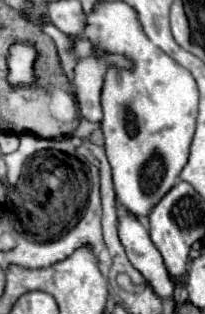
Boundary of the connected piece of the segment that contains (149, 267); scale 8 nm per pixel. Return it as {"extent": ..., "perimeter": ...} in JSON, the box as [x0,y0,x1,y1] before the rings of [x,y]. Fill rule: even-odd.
{"extent":[117,207,173,297],"perimeter":[[[119,207],[117,217],[117,233],[119,241],[125,247],[125,253],[131,261],[131,265],[143,273],[143,277],[151,283],[155,293],[159,297],[171,297],[173,295],[173,281],[169,279],[169,273],[163,265],[163,257],[151,243],[151,237],[143,223]]]}

